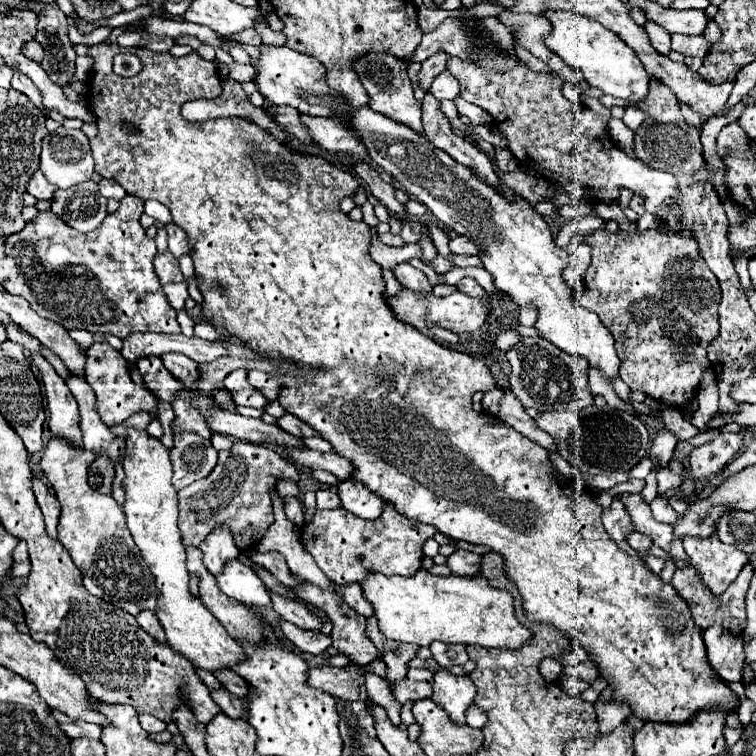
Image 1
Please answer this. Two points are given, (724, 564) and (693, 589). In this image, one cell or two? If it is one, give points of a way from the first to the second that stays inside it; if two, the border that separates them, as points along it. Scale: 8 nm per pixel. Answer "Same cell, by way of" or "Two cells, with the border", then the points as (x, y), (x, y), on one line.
Two cells, with the border (690, 566), (695, 567), (699, 571), (701, 580), (713, 594), (721, 595), (730, 586), (730, 583), (736, 580), (744, 565), (747, 565), (749, 562)

